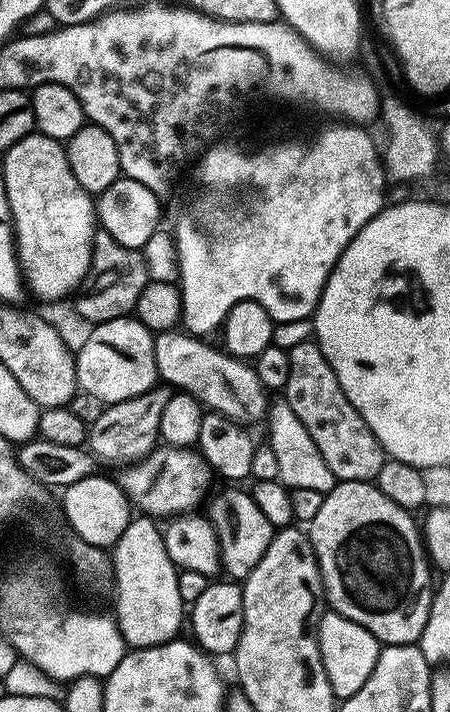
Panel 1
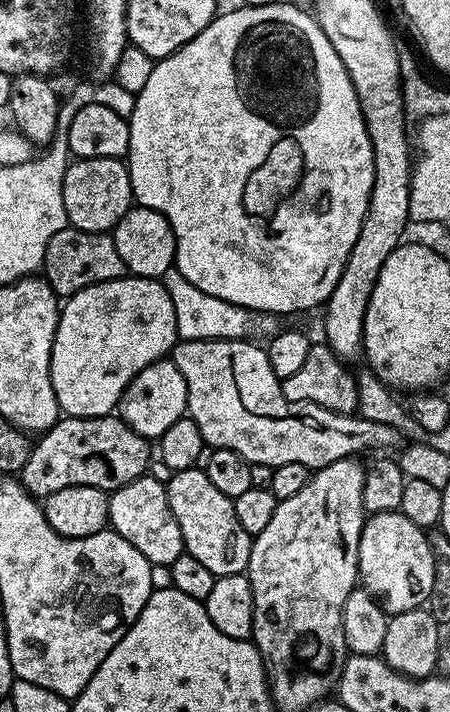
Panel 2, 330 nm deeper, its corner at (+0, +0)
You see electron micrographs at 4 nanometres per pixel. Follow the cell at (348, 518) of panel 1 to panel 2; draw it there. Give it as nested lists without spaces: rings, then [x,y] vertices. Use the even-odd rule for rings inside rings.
[[[399,510],[371,513],[364,521],[364,529],[358,542],[356,571],[359,583],[380,603],[380,609],[388,613],[389,617],[421,607],[434,586],[434,558],[430,554],[425,529],[414,526],[414,522],[410,522],[410,518],[406,518]]]

